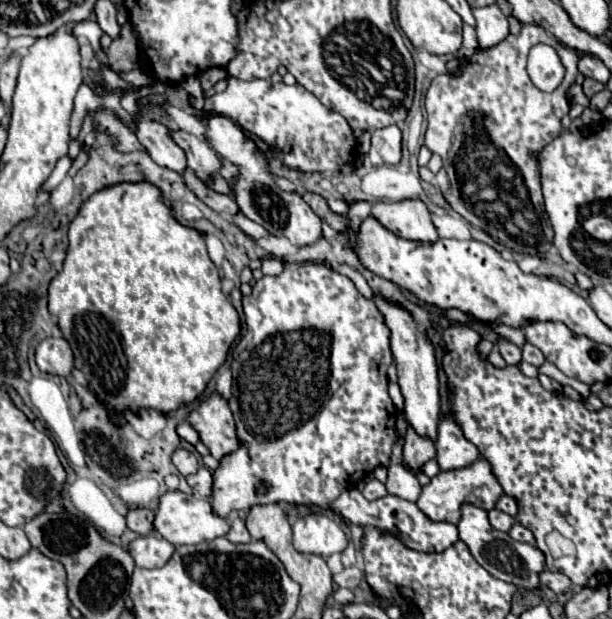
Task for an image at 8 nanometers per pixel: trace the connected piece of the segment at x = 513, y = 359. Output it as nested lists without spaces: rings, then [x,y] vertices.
[[[498,340],[498,350],[500,350],[500,354],[502,354],[502,358],[508,362],[508,364],[520,364],[522,362],[522,350],[518,348],[518,346],[514,346],[512,342],[508,342],[508,340]]]

